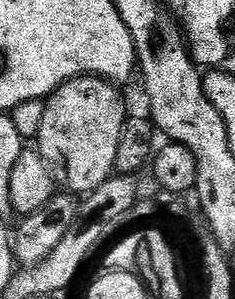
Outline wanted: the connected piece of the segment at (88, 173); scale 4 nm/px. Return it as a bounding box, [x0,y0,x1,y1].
[35,75,127,194]

